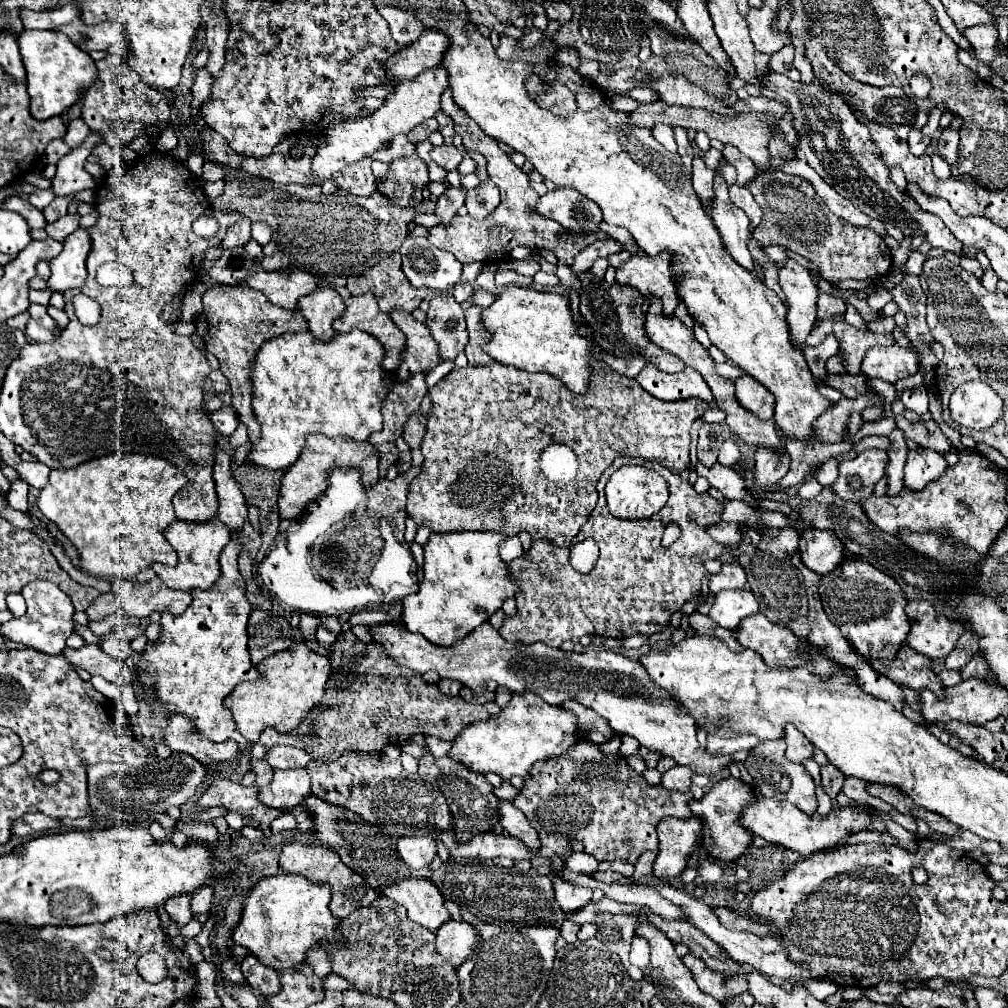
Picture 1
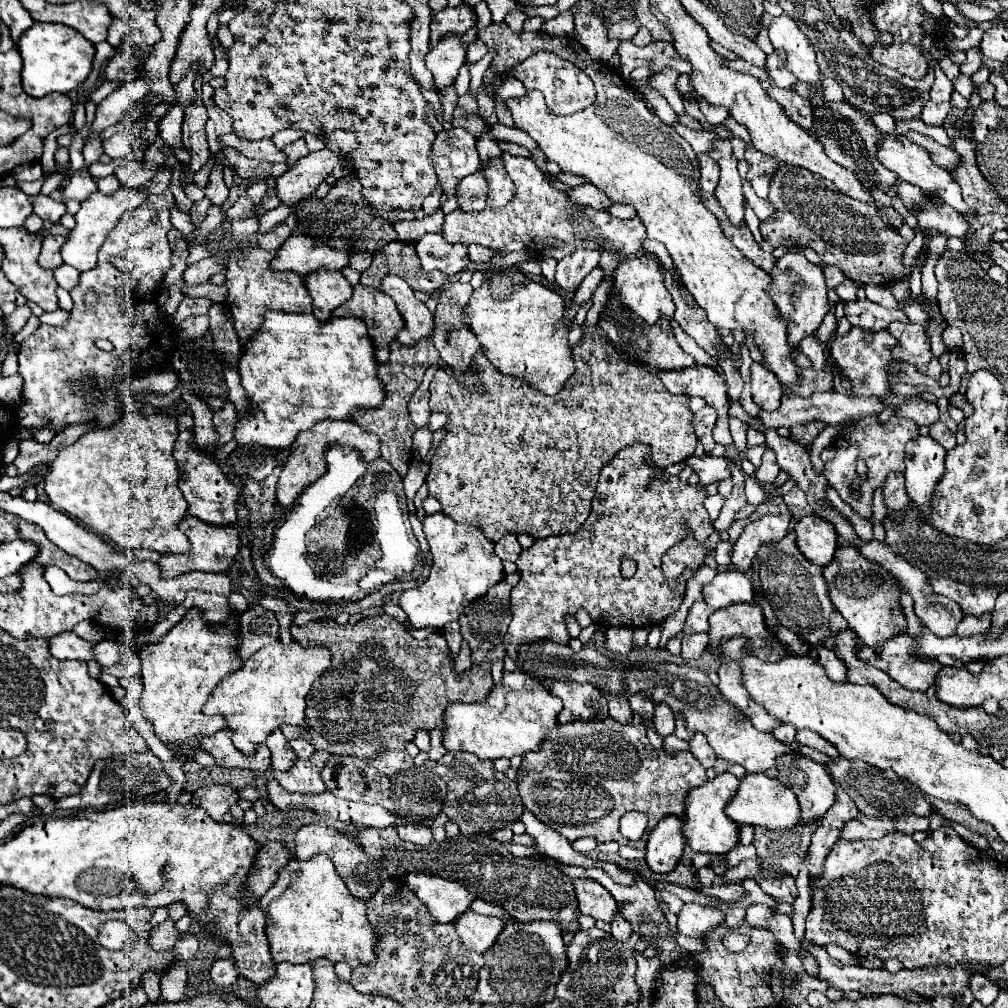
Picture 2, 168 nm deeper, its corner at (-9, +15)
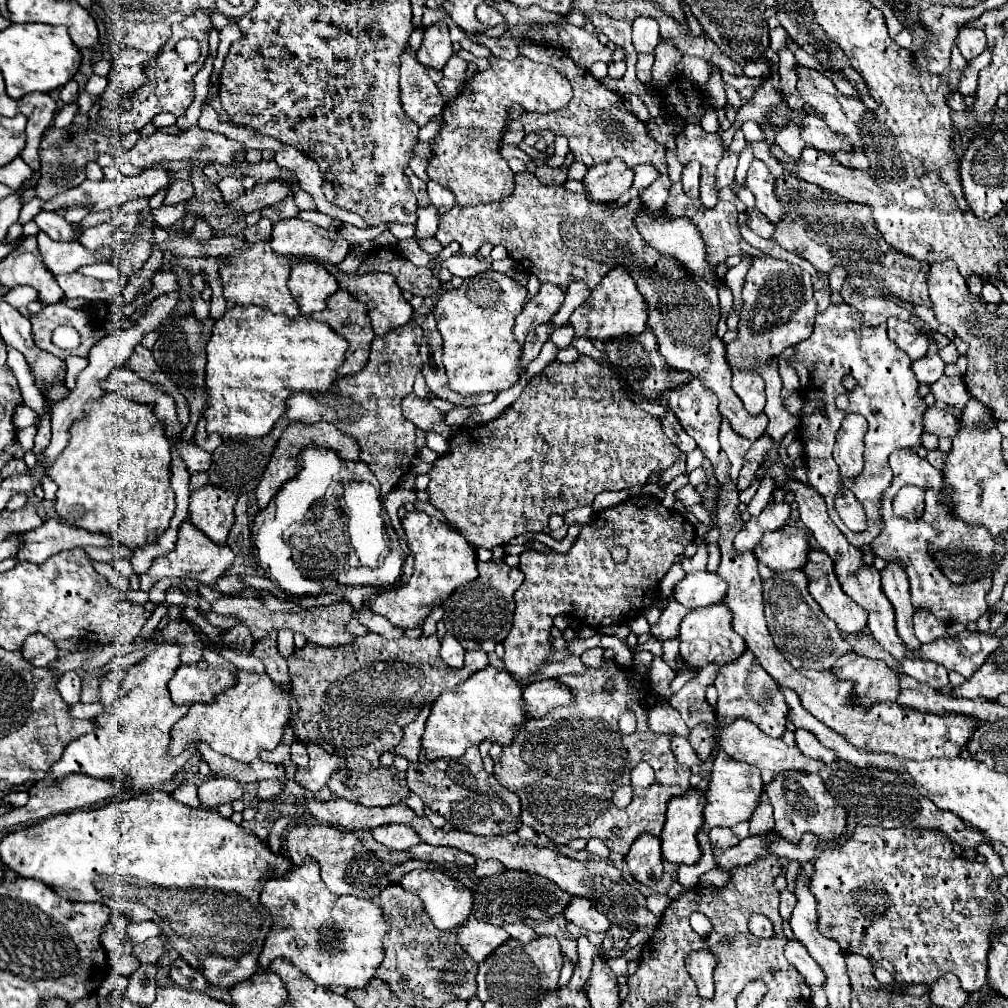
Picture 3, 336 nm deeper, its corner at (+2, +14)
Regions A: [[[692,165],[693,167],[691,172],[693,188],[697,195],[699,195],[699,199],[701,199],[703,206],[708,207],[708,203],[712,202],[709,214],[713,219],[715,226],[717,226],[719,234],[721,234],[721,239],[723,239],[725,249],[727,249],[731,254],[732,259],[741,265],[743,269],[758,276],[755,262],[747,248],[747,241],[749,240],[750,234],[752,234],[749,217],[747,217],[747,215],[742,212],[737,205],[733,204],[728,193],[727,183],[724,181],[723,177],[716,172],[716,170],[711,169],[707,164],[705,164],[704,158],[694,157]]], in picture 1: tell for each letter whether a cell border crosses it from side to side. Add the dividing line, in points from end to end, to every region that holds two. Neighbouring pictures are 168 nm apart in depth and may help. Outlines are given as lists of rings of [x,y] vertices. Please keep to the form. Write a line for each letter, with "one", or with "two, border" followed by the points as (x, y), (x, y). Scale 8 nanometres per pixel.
A: two, border (717, 173), (713, 177), (712, 201)

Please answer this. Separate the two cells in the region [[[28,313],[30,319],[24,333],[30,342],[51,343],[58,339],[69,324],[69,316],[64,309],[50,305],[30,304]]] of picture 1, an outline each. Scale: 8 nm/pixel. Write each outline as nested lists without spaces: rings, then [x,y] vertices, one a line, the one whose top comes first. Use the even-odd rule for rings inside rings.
[[[30,304],[29,322],[26,323],[24,333],[30,342],[51,343],[60,336],[56,321],[49,316],[47,306]]]
[[[47,306],[47,312],[49,316],[56,321],[57,326],[59,327],[59,334],[65,331],[65,327],[69,324],[69,316],[64,312],[64,309],[58,309],[56,307]]]

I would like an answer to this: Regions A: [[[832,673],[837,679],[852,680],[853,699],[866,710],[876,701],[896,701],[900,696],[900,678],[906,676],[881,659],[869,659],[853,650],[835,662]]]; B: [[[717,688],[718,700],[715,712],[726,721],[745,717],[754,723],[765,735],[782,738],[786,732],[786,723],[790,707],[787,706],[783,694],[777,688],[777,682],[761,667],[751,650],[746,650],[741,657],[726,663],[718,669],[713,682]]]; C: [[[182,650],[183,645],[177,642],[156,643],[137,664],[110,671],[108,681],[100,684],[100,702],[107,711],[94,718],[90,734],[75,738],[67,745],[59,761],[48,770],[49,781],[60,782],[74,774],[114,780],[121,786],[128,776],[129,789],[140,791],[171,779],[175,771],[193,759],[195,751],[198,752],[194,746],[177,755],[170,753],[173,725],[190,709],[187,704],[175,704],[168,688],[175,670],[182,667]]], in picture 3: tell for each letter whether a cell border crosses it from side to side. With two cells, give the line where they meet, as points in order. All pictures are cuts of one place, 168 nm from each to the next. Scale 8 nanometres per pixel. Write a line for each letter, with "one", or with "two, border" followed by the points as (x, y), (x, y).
A: one
B: one
C: one

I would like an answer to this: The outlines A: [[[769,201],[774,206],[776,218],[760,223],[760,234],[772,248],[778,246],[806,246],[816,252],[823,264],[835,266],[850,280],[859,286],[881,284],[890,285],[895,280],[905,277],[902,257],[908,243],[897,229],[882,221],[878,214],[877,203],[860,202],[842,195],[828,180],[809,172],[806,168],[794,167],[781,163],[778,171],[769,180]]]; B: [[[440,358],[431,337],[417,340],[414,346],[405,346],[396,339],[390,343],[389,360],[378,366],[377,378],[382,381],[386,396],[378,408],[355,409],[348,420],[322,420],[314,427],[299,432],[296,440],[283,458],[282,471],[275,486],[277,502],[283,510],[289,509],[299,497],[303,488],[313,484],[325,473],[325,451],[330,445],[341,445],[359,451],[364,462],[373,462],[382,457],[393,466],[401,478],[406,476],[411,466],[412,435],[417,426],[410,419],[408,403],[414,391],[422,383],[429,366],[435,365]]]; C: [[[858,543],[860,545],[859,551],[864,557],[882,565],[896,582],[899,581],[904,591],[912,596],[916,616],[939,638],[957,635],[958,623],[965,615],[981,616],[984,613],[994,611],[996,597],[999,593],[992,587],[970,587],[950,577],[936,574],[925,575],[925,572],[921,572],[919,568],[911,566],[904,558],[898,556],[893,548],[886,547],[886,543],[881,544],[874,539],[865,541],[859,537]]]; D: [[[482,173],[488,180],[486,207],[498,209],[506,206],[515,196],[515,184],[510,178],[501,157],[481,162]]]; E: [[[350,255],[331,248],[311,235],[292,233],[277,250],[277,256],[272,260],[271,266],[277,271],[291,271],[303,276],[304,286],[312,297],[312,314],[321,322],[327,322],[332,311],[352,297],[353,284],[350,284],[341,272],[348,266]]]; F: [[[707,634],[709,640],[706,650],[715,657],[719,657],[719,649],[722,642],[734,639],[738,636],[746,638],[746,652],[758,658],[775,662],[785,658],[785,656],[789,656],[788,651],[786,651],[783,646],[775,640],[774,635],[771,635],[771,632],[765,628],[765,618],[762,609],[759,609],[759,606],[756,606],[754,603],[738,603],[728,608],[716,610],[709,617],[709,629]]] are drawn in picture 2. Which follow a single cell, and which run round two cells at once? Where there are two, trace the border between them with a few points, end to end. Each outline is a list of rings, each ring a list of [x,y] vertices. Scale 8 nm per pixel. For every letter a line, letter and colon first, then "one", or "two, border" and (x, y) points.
A: one
B: two, border (350, 420), (364, 429), (373, 432), (378, 437), (381, 456)
C: two, border (927, 575), (926, 581), (929, 586), (936, 593), (951, 599), (965, 614)
D: one
E: two, border (340, 271), (338, 269), (319, 267), (303, 277)
F: one

